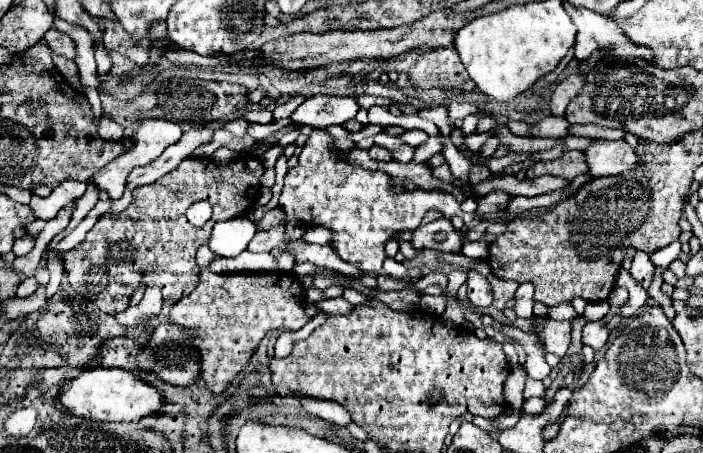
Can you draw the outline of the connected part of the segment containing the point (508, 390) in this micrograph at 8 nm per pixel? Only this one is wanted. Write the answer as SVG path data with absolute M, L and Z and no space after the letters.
M523 365L511 369L511 375L505 381L505 399L509 403L509 409L517 409L517 411L521 409L525 379L527 379L527 373L525 373Z

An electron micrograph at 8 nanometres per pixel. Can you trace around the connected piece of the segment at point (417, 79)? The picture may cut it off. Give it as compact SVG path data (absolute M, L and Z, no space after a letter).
M443 47L421 55L415 65L407 71L409 81L419 89L465 89L473 91L475 83L459 61L455 47Z

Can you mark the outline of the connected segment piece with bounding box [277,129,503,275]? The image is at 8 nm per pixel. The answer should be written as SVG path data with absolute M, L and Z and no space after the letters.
M317 129L309 135L309 141L305 143L299 163L287 171L285 185L279 197L279 209L283 211L281 225L297 223L303 227L327 227L333 231L331 247L337 251L337 255L357 267L361 267L365 273L373 275L379 273L383 267L383 261L387 259L385 243L393 237L395 231L401 227L417 229L421 225L423 215L429 209L443 211L445 219L461 217L467 229L473 229L479 221L497 221L503 219L499 213L489 213L485 217L477 217L475 213L465 213L457 199L451 195L445 195L441 191L405 191L405 193L393 193L389 185L389 177L381 171L365 171L361 167L353 167L337 157L339 151L331 147L331 135L325 129Z

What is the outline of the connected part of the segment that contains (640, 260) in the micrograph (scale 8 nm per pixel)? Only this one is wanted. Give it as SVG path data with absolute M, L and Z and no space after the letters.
M637 251L629 273L633 275L633 279L635 279L643 289L649 289L649 285L651 285L651 281L653 281L653 273L655 273L655 267L653 267L649 255Z

